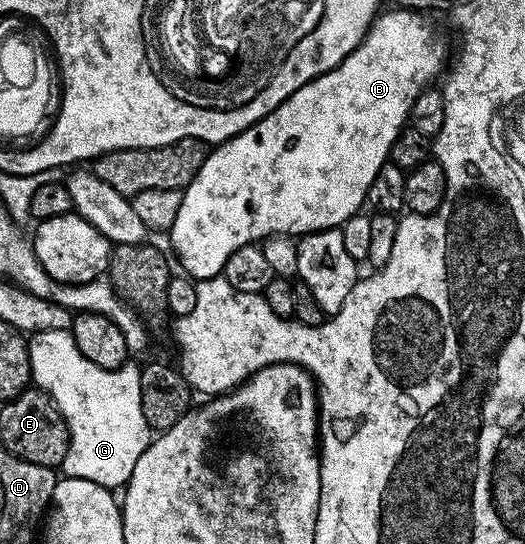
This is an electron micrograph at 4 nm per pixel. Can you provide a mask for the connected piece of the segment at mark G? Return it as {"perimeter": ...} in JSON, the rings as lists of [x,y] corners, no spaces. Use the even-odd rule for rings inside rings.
{"perimeter":[[[71,330],[36,332],[27,342],[33,384],[48,394],[67,424],[68,447],[61,472],[67,477],[88,479],[111,489],[123,488],[152,438],[152,430],[142,413],[141,368],[132,361],[117,369],[98,367],[78,350]]]}

